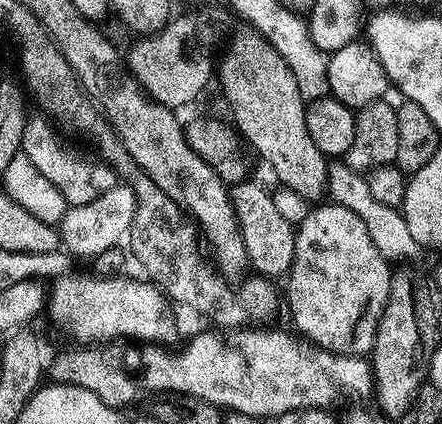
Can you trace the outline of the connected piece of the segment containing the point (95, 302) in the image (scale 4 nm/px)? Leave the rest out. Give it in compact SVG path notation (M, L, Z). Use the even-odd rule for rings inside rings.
M96 272L61 274L54 280L53 290L51 286L48 291L47 314L85 344L101 344L97 342L108 338L133 338L129 340L177 348L203 333L203 315L195 308L176 297L168 298L156 281L125 277L102 277Z

